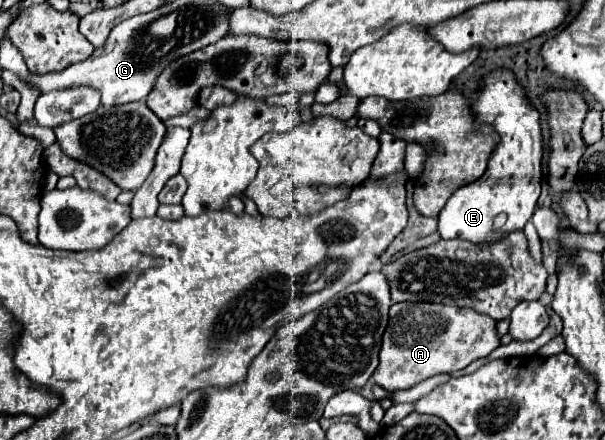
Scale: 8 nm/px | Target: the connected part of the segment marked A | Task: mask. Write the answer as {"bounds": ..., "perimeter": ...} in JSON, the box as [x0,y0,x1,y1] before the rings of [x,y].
{"bounds":[372,303,500,391],"perimeter":[[[394,303],[388,315],[390,321],[382,337],[380,365],[372,375],[374,383],[386,391],[410,389],[432,375],[460,371],[500,345],[496,321],[472,309],[436,303]]]}

